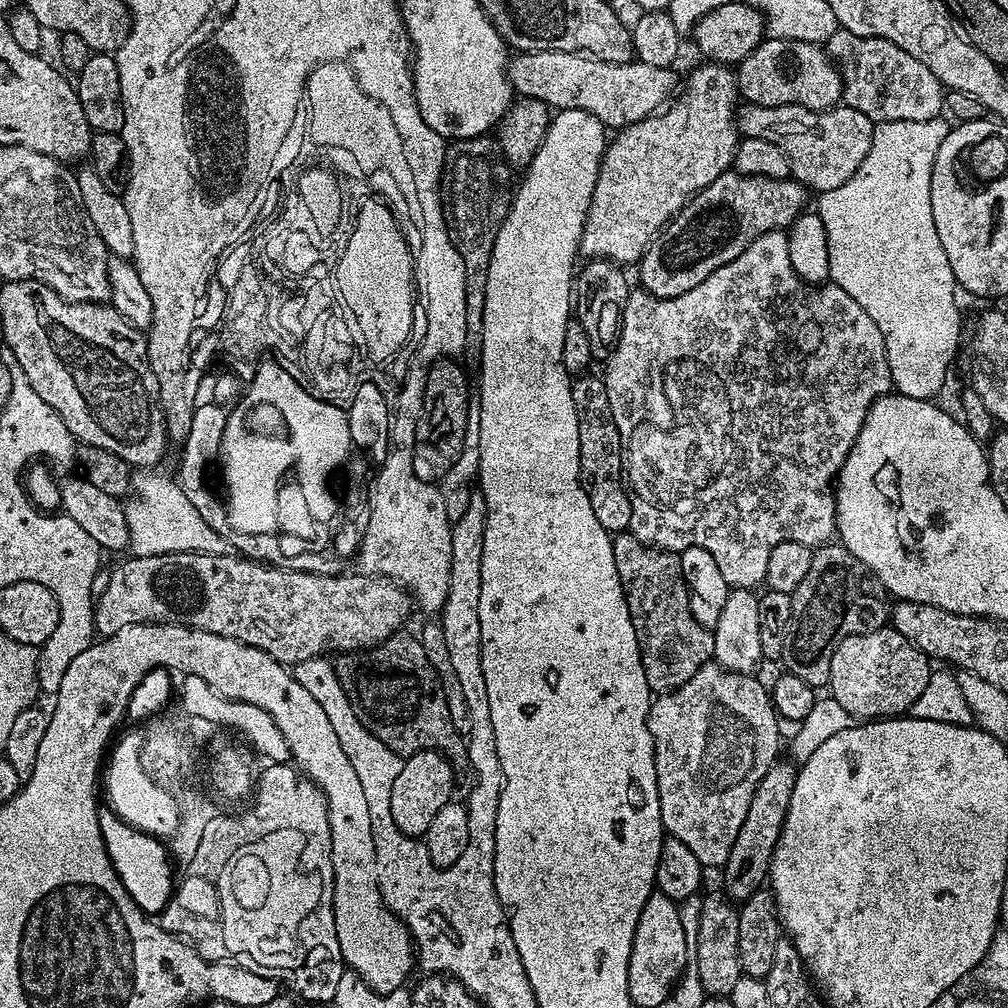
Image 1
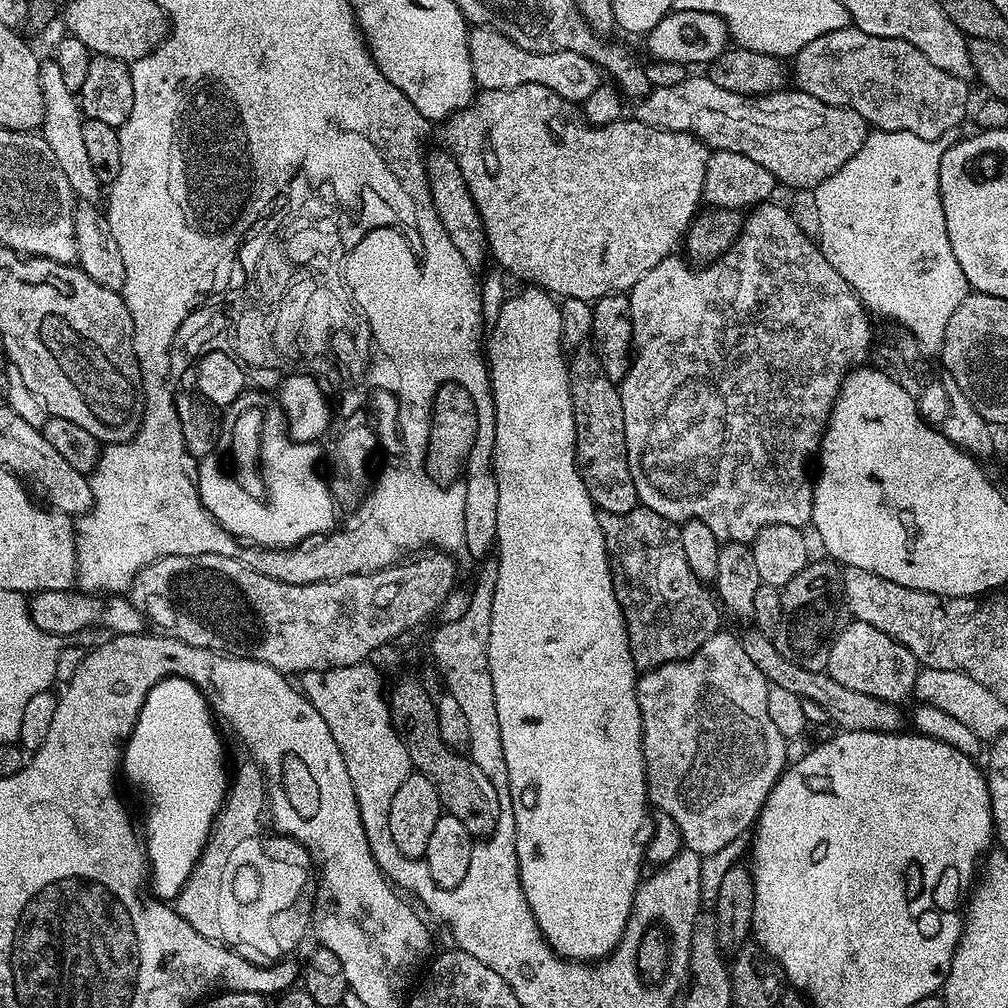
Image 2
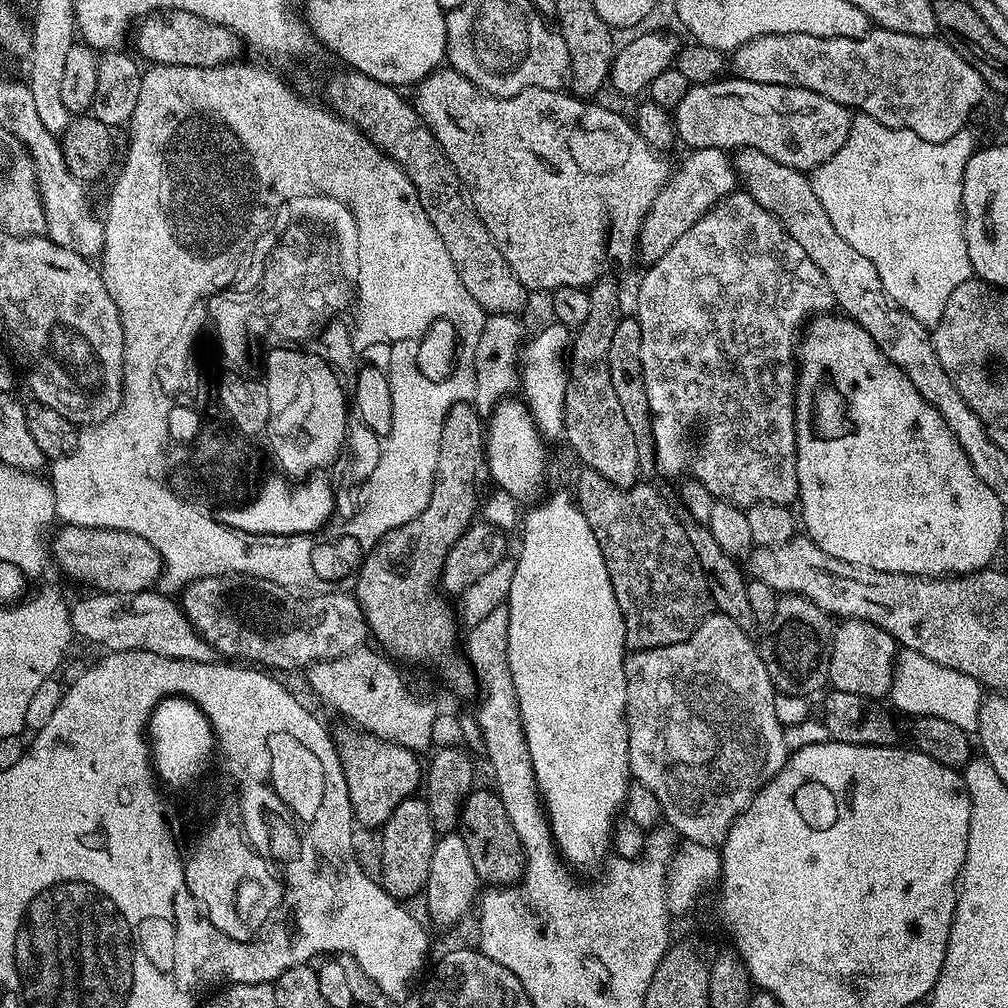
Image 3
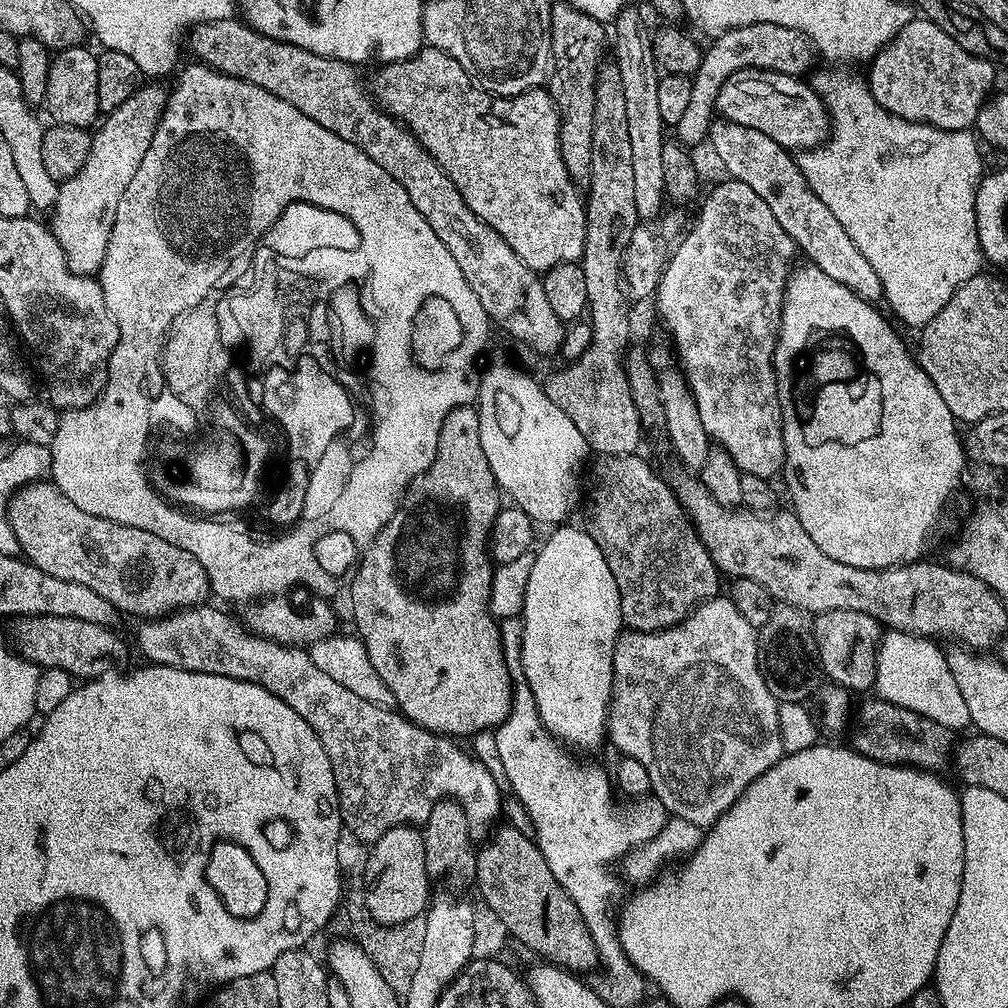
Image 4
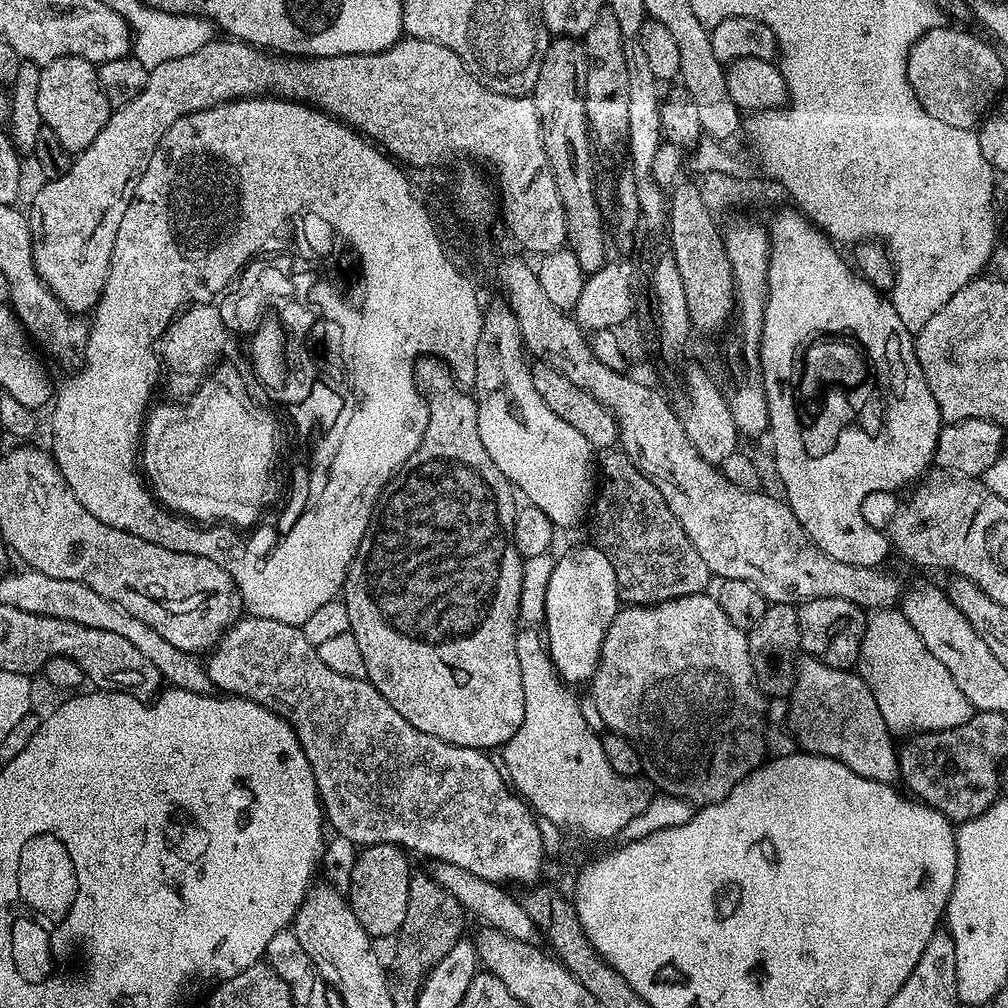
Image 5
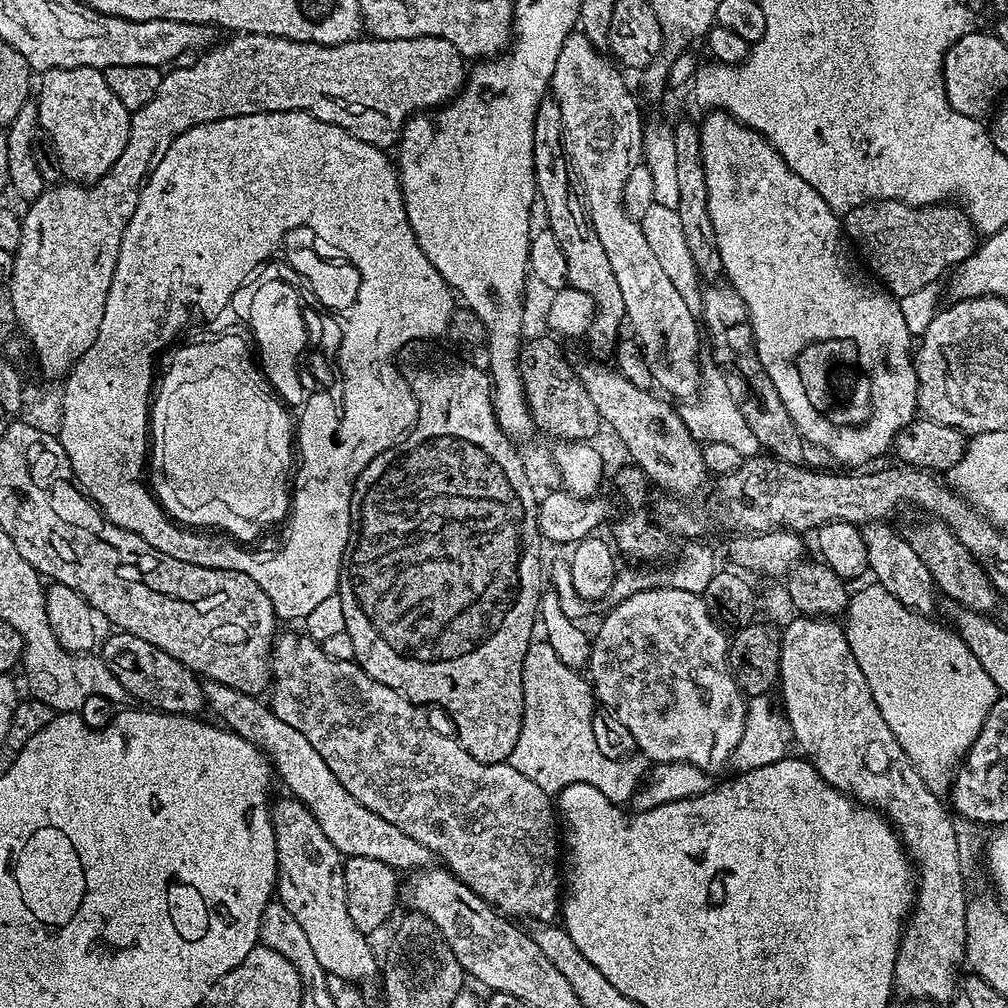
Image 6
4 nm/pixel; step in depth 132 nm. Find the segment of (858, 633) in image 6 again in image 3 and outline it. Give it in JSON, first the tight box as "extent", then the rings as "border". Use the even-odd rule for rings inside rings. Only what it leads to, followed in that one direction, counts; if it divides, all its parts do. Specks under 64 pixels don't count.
{"extent":[891,650,986,734],"border":[[[907,650],[899,653],[896,672],[892,675],[891,707],[897,713],[905,712],[908,718],[933,716],[951,722],[969,734],[975,733],[980,726],[980,705],[983,704],[986,692],[970,674],[962,674],[953,668],[938,666],[930,662],[920,652]]]}

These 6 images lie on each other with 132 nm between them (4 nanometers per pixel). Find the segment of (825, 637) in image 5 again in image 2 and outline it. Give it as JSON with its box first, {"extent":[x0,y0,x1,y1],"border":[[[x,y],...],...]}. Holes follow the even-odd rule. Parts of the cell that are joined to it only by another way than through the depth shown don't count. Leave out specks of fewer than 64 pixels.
{"extent":[826,619,918,702],"border":[[[853,619],[830,646],[826,671],[834,678],[834,682],[842,682],[842,686],[847,686],[849,690],[870,694],[870,698],[904,702],[907,696],[913,695],[918,665],[914,654],[910,654],[902,642],[890,638],[890,634],[882,634],[882,630],[866,622]]]}

